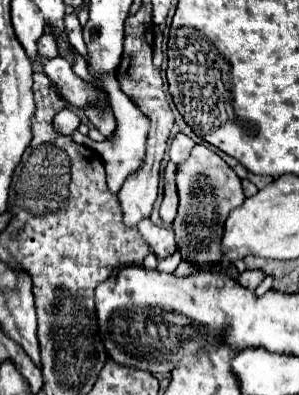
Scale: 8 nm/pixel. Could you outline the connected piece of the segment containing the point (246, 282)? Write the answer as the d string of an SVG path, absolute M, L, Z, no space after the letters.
M245 270L237 282L249 290L255 290L263 282L263 278L265 278L265 274L261 270Z

